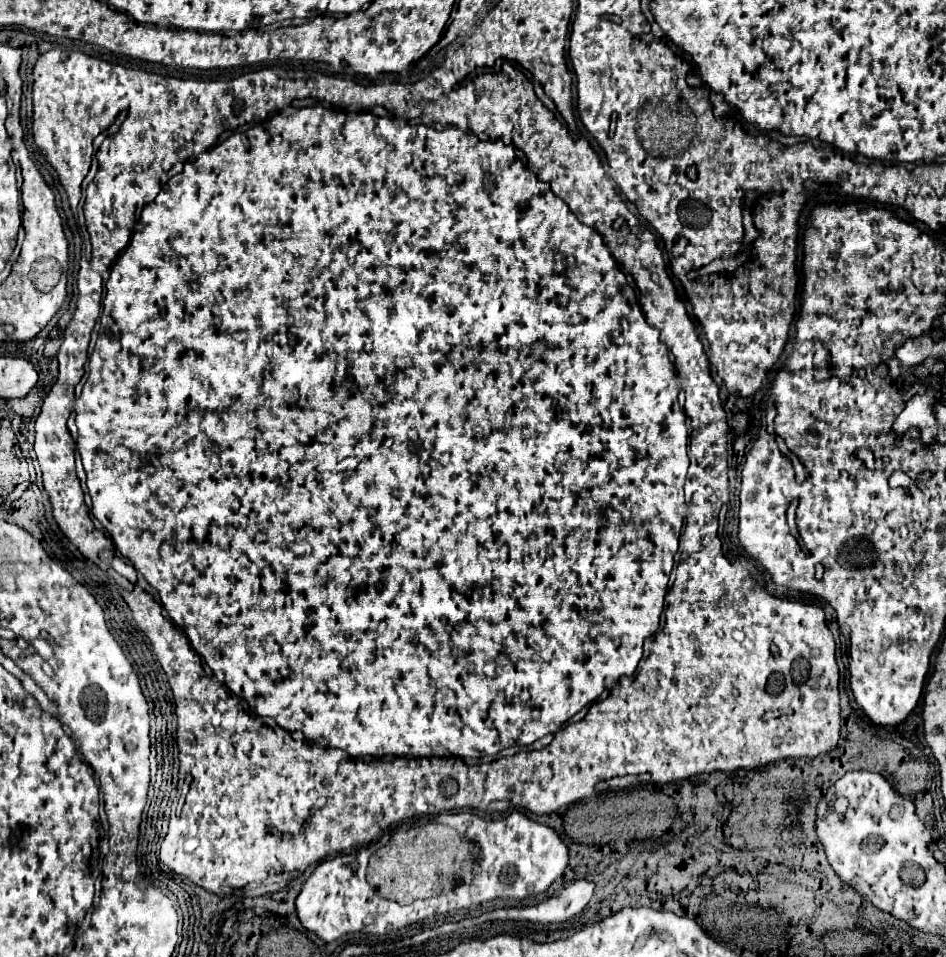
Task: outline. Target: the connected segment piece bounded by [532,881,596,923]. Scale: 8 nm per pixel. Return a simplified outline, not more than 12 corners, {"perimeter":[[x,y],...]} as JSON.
{"perimeter":[[576,881],[558,897],[532,907],[536,921],[560,923],[578,915],[594,883]]}

